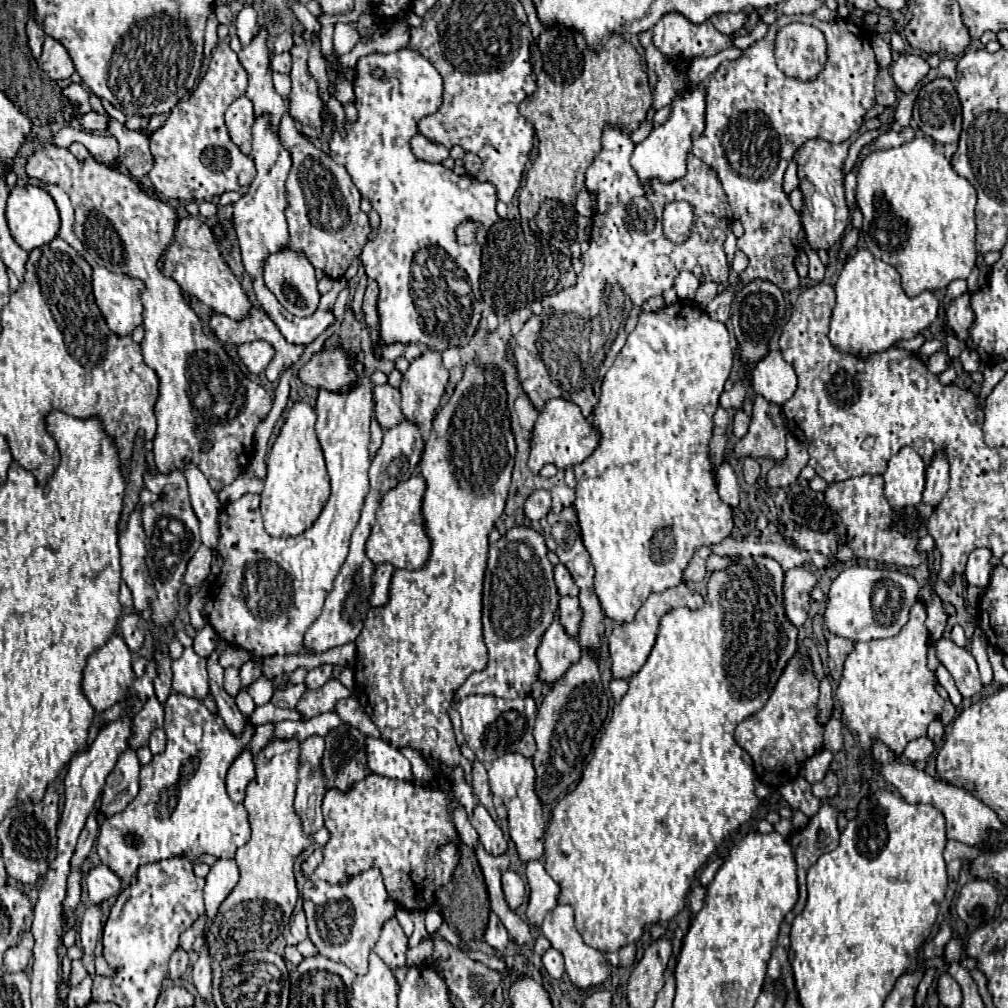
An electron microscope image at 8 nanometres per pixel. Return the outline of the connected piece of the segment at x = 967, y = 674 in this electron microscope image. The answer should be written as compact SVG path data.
M941 638L937 642L937 658L955 678L955 684L957 684L963 698L971 698L973 694L981 692L983 684L981 684L981 678L979 678L977 662L967 648L957 646L951 640Z

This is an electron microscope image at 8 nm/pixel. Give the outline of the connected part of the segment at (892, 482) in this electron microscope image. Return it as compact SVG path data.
M903 446L887 466L885 478L885 498L893 508L915 506L921 502L925 486L925 462L909 446Z

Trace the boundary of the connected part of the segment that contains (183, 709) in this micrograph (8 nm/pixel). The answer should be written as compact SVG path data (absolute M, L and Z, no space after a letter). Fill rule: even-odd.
M171 694L165 704L165 732L167 732L167 748L165 752L153 756L147 766L141 766L141 788L135 800L129 802L125 812L105 818L99 828L97 852L105 866L109 866L123 882L131 882L137 868L143 864L159 862L171 856L185 856L191 862L201 854L213 854L217 858L233 858L235 850L249 840L249 820L243 804L233 802L225 792L225 774L233 760L245 750L255 728L249 724L245 730L245 738L235 738L223 724L217 714L211 714L201 700ZM193 718L203 718L203 740L199 744L191 744L183 736L183 728L193 722Z

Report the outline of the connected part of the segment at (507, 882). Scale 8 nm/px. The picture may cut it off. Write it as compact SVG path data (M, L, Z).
M507 870L503 876L503 892L511 910L515 910L525 898L525 884L513 870Z

